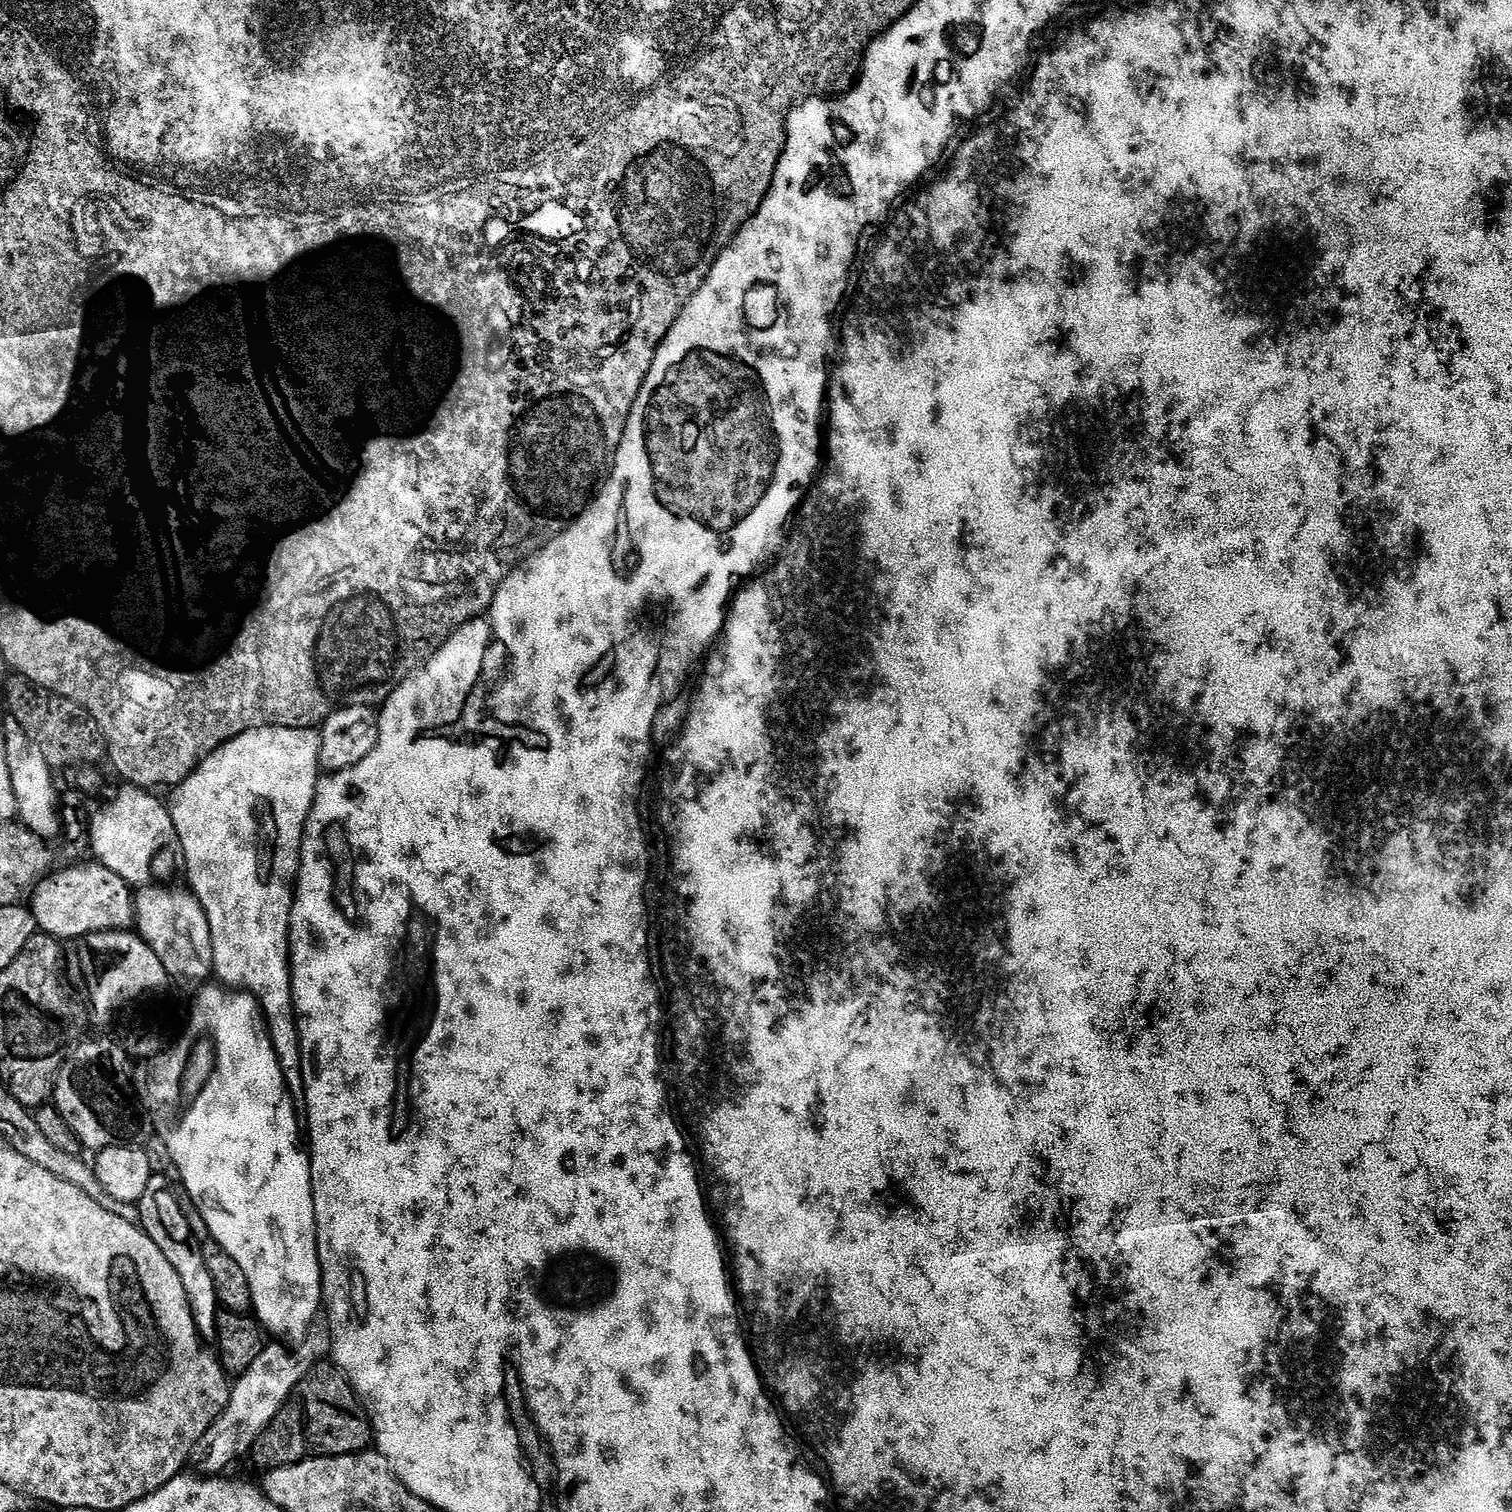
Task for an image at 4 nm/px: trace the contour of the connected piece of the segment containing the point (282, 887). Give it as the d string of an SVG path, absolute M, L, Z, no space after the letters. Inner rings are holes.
M255 728L254 730L246 730L242 734L238 734L230 742L220 745L216 752L210 753L206 759L190 775L188 775L183 782L177 784L175 788L171 789L170 796L172 796L172 804L170 800L170 811L173 818L173 824L177 830L177 836L181 840L182 850L185 852L186 873L188 872L187 887L190 889L196 901L202 906L202 910L206 914L206 918L210 922L210 938L212 939L212 962L214 965L215 975L220 975L226 983L229 984L232 990L243 990L253 997L259 1004L260 1011L267 1023L268 1033L272 1036L272 1045L276 1051L276 1057L280 1063L280 1069L284 1071L284 1079L288 1081L289 1089L296 1090L301 1087L300 1084L300 1056L302 1057L302 1045L300 1042L300 1026L296 1019L296 1007L292 1004L292 966L290 963L290 949L288 946L288 932L292 928L292 901L294 899L294 885L296 877L300 870L300 844L304 841L304 827L308 825L308 815L312 809L312 803L316 797L316 787L320 784L320 777L322 769L320 767L320 734L319 731L310 728Z

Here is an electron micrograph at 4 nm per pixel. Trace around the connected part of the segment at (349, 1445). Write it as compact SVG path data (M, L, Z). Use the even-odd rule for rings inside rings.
M354 1389L349 1390L348 1394L318 1392L314 1398L293 1395L279 1416L284 1420L282 1428L284 1468L315 1456L349 1456L355 1452L363 1452L374 1440L369 1413Z

